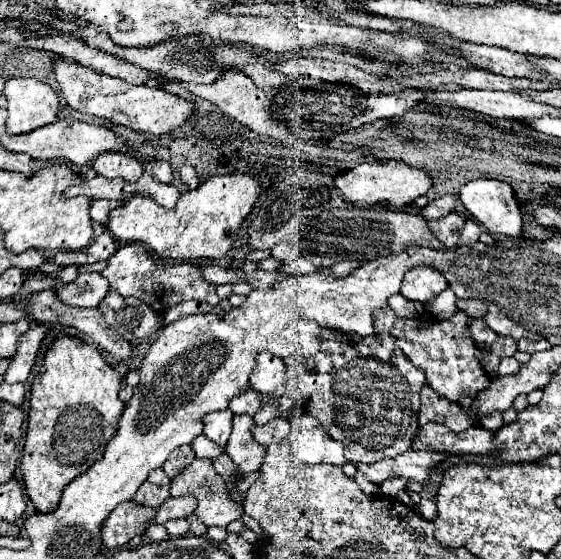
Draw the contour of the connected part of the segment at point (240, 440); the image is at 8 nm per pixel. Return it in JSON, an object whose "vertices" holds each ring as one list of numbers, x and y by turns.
{"vertices":[[235,415,233,417,233,433,225,445,227,455,239,465,241,477,253,473,255,469,261,467,263,457,265,457,265,447,259,445,251,435,249,427,253,425,251,415]]}

